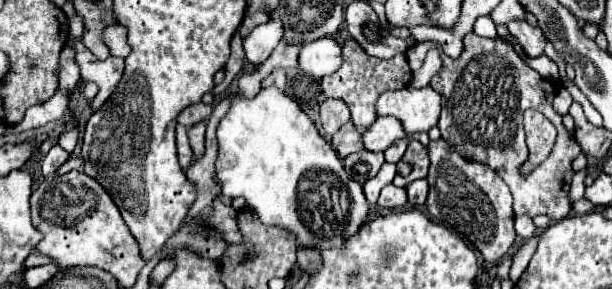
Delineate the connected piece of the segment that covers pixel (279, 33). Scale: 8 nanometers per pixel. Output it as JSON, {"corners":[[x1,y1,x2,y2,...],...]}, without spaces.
{"corners":[[271,18,267,24,253,28,249,36,243,40,245,60,265,62,281,38,283,38,283,22,279,18]]}

